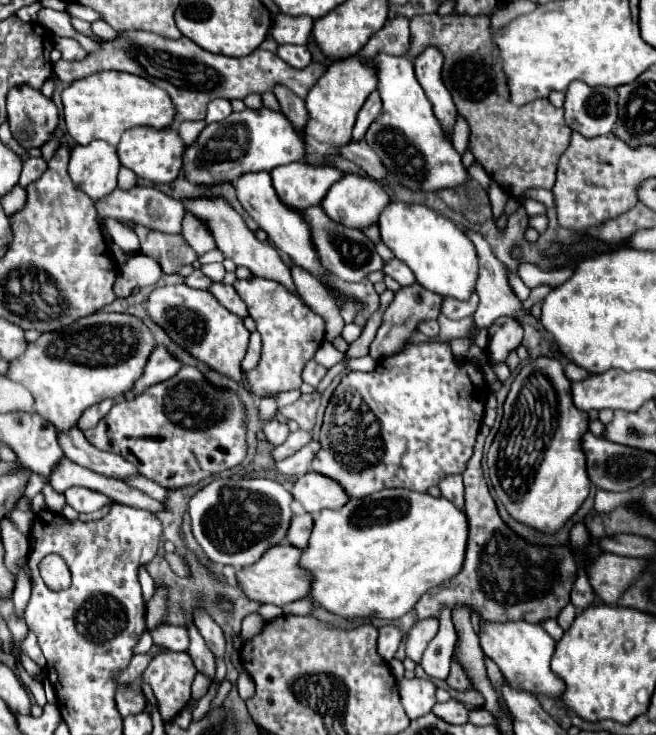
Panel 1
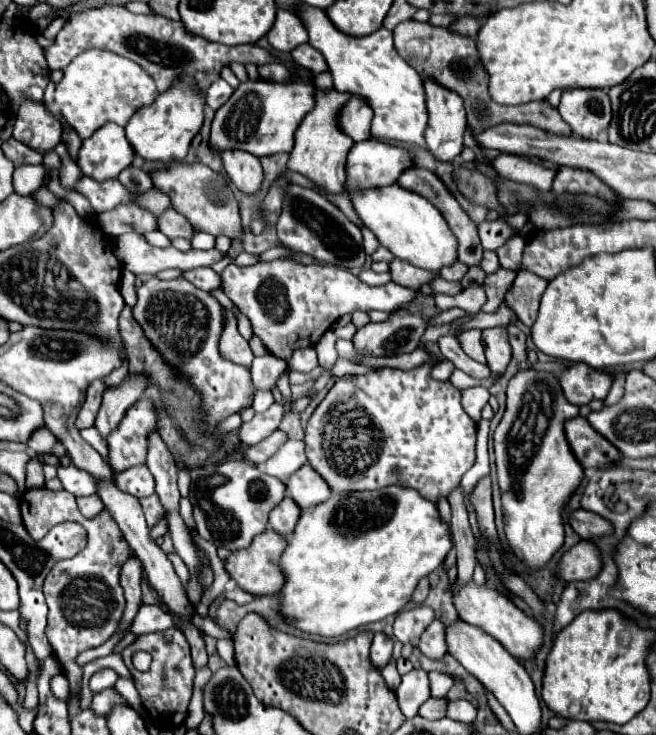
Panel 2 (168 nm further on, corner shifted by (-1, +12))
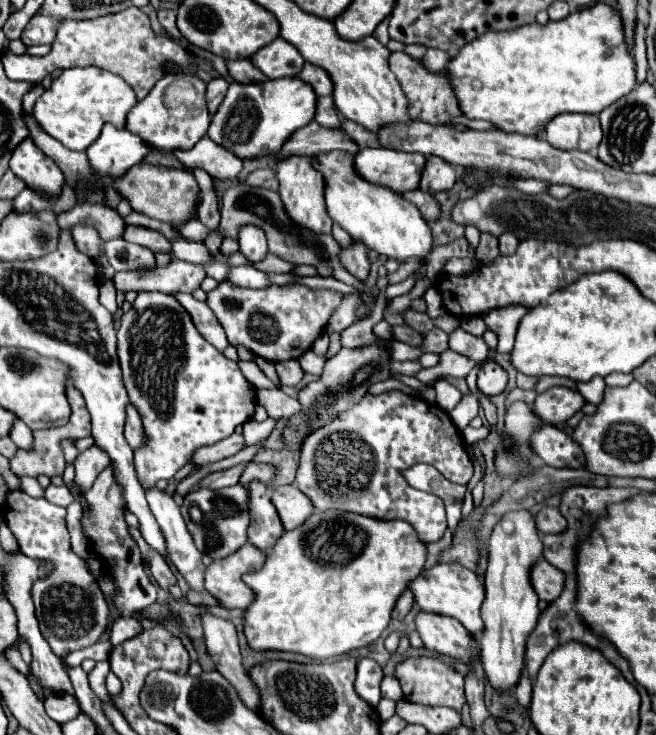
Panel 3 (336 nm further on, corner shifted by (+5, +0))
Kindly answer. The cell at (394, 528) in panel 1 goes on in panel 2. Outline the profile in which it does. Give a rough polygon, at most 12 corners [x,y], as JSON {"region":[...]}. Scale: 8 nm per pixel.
{"region":[[415,488],[333,492],[281,556],[281,612],[341,636],[397,614],[451,526]]}

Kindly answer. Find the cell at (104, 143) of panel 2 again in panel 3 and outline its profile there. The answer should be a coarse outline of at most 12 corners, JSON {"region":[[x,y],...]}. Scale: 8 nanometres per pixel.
{"region":[[105,124],[87,148],[109,186],[153,148],[137,134]]}

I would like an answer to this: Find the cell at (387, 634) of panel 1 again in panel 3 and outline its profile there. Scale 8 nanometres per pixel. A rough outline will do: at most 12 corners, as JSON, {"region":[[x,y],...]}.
{"region":[[375,660],[357,664],[355,692],[379,704],[383,670]]}

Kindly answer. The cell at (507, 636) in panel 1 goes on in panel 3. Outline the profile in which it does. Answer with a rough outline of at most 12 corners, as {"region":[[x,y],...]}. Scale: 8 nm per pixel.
{"region":[[435,564],[409,582],[421,610],[483,630],[485,588],[461,564]]}

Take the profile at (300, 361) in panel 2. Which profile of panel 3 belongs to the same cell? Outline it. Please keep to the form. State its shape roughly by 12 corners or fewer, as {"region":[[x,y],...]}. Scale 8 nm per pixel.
{"region":[[297,360],[275,364],[279,386],[297,386],[303,370]]}

